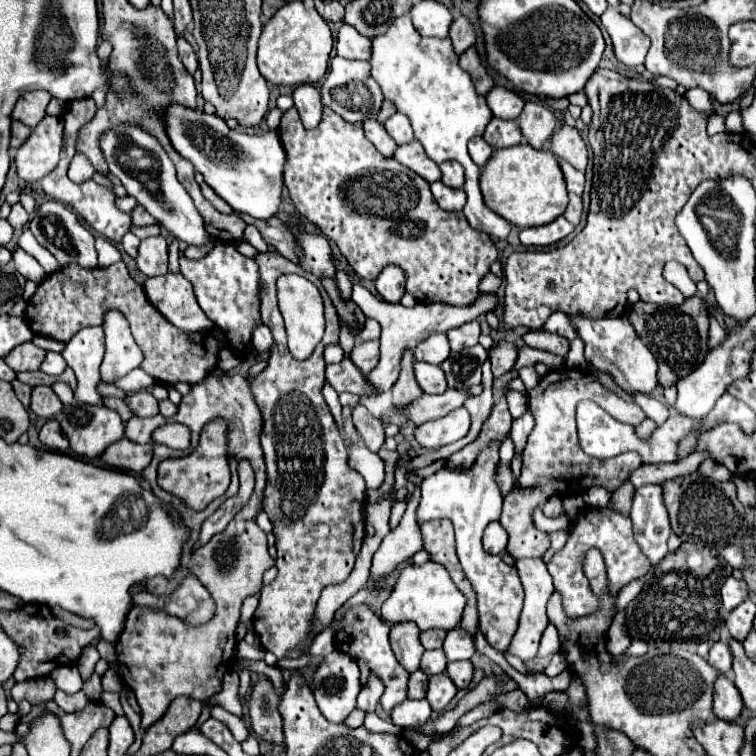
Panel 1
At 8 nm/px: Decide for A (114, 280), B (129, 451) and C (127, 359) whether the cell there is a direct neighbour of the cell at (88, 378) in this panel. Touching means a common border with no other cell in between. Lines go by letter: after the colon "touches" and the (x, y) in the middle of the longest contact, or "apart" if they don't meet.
A: touches (81, 329)
B: apart
C: touches (104, 352)

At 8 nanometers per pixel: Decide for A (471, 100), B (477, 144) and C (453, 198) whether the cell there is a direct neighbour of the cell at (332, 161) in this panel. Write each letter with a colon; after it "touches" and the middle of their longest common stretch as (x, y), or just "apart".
A: touches (475, 229)
B: apart
C: touches (437, 202)

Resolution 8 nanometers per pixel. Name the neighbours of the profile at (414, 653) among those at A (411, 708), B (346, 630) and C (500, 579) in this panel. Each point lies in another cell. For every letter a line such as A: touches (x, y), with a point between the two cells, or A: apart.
A: apart
B: touches (393, 651)
C: apart

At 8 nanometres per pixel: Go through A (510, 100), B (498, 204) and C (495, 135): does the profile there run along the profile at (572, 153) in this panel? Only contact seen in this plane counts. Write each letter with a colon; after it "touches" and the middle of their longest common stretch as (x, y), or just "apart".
A: apart
B: touches (551, 151)
C: apart

